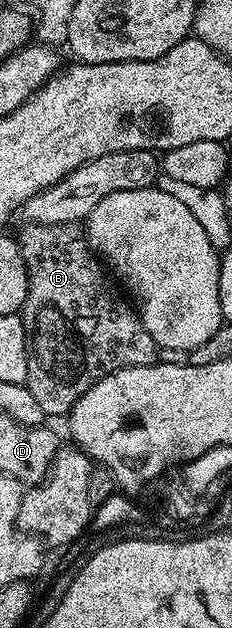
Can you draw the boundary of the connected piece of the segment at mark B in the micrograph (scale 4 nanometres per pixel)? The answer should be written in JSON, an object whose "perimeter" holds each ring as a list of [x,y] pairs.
{"perimeter":[[[26,224],[23,229],[22,233],[17,233],[16,239],[26,263],[26,301],[22,303],[20,313],[28,354],[25,385],[32,390],[36,402],[40,402],[40,410],[44,410],[47,417],[65,417],[74,408],[74,403],[100,378],[121,368],[155,363],[160,349],[152,334],[144,330],[137,311],[127,301],[127,305],[122,301],[123,293],[87,244],[86,235],[78,224]]]}

